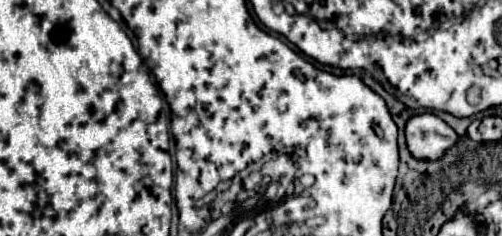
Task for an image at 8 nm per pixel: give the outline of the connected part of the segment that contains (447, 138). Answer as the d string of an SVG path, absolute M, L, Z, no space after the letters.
M434 113L410 117L404 133L412 157L426 161L436 161L438 157L442 157L442 153L446 153L446 149L450 149L458 141L454 129Z

